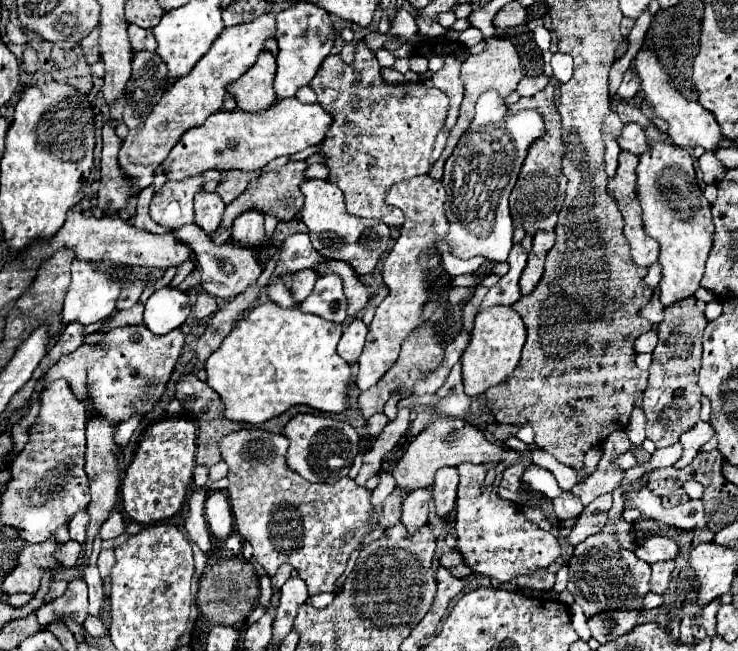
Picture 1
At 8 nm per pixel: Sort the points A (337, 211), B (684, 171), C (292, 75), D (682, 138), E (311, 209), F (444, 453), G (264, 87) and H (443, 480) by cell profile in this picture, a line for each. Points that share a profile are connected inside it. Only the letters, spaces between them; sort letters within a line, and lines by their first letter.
A E
B
C
D
F
G
H

